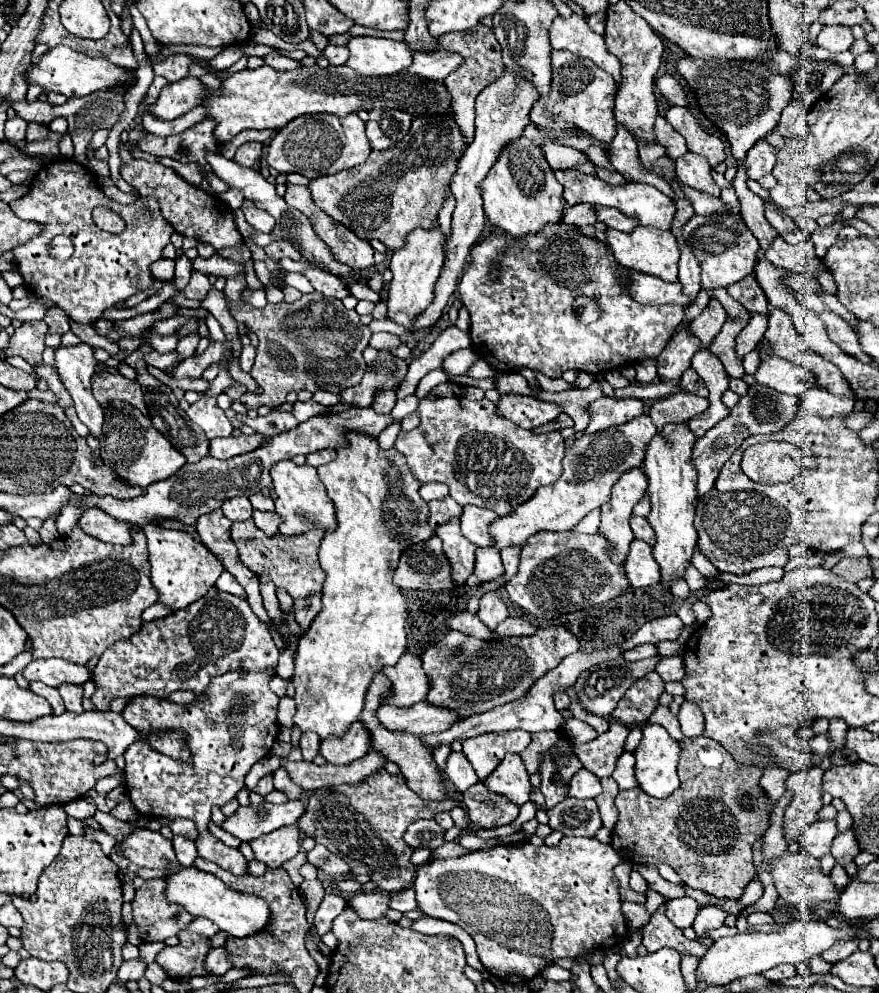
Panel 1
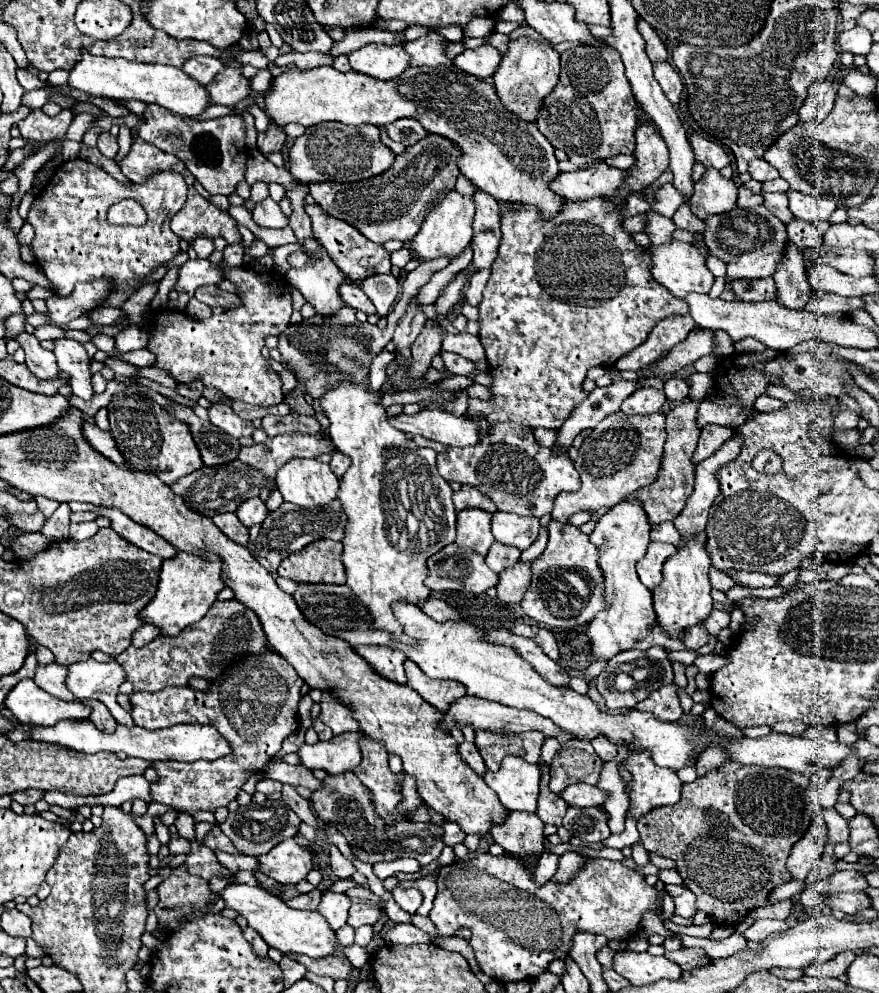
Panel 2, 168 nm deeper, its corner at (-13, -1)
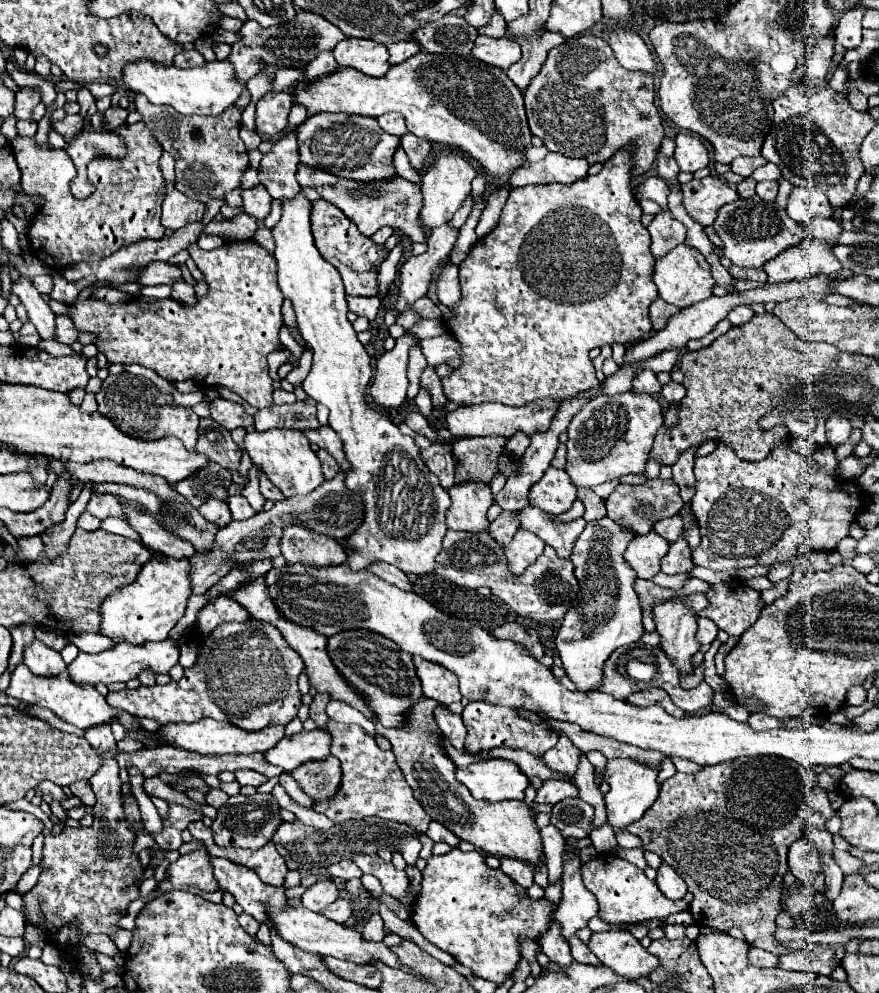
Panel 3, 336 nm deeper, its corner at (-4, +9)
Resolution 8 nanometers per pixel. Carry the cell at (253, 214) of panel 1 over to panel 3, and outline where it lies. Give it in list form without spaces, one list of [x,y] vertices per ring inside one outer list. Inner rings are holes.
[[[257,184],[255,188],[243,190],[241,192],[241,198],[243,198],[243,208],[245,208],[245,212],[249,216],[253,216],[257,220],[265,220],[265,216],[271,210],[273,198],[267,194],[267,190],[263,190],[263,186]]]

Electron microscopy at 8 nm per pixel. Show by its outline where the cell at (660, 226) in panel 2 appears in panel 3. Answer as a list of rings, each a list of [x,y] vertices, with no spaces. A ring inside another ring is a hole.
[[[667,210],[653,218],[653,222],[649,224],[649,232],[651,232],[651,254],[655,260],[663,258],[675,246],[683,244],[687,234],[685,226],[677,222]]]

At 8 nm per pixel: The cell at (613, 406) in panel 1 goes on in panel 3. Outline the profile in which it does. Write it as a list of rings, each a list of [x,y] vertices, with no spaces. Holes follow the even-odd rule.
[[[639,370],[633,382],[633,390],[645,394],[657,394],[661,392],[661,382],[657,380],[657,374],[653,370]]]

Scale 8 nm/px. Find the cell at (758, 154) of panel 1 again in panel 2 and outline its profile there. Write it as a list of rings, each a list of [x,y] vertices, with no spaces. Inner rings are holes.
[[[754,158],[754,160],[750,160],[750,176],[754,178],[754,180],[758,180],[758,182],[766,182],[766,180],[774,180],[774,178],[778,178],[780,174],[778,174],[778,170],[774,168],[774,166],[770,166],[766,160],[762,160],[762,158]]]

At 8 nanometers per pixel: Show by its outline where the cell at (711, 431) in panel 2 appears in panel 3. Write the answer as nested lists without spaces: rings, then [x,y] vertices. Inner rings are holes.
[[[687,450],[687,454],[679,456],[679,462],[673,466],[673,480],[679,486],[679,494],[685,502],[691,502],[695,494],[695,476],[693,476],[693,464],[695,464],[695,450]]]

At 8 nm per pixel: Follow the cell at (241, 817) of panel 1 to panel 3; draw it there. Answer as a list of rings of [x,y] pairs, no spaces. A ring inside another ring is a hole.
[[[261,792],[253,796],[237,794],[237,796],[231,796],[223,808],[219,808],[219,814],[211,824],[211,830],[215,836],[215,844],[221,848],[239,846],[239,848],[257,850],[269,842],[271,832],[275,832],[275,826],[279,826],[279,822],[281,822],[279,806],[271,794],[261,794]]]

